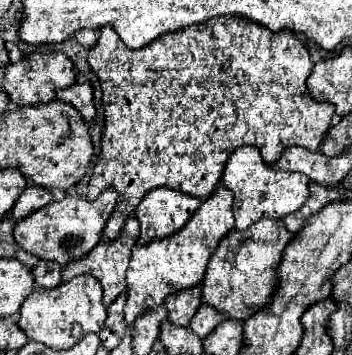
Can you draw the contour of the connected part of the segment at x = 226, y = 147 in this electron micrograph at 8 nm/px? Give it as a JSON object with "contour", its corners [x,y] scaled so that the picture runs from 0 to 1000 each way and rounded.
{"contour":[[[642,45],[625,56],[602,56],[602,68],[563,68],[563,73],[540,73],[528,85],[494,90],[494,96],[472,96],[460,107],[443,107],[432,124],[420,124],[398,141],[358,135],[352,118],[335,107],[335,96],[318,79],[290,79],[273,130],[250,146],[250,180],[256,180],[261,203],[278,214],[284,242],[290,242],[295,372],[290,372],[290,428],[278,439],[278,456],[261,473],[244,558],[273,563],[307,524],[335,541],[335,575],[330,575],[330,586],[324,586],[324,597],[307,614],[307,631],[295,642],[301,676],[330,676],[341,665],[358,614],[381,608],[386,580],[398,575],[409,546],[420,546],[426,535],[472,524],[472,530],[489,530],[506,541],[534,541],[540,552],[557,552],[568,563],[585,563],[614,535],[614,524],[625,518],[636,462],[648,456],[665,417],[727,411],[739,423],[750,462],[778,462],[801,439],[801,428],[824,411],[858,411],[881,428],[898,428],[909,417],[926,372],[938,366],[943,332],[949,332],[949,304],[938,293],[903,293],[903,287],[881,282],[881,265],[869,248],[869,220],[881,214],[892,180],[881,175],[881,152],[875,152],[869,130],[858,124],[858,113],[830,101],[830,90],[761,90],[761,79],[739,79],[739,68],[716,68],[716,56],[682,56],[676,45]]]}

